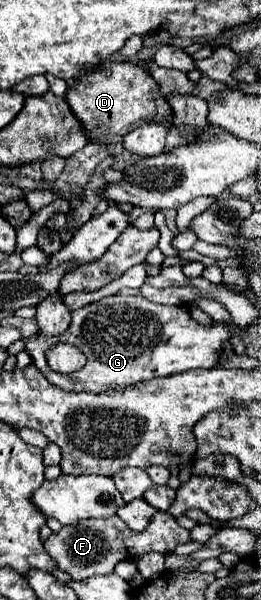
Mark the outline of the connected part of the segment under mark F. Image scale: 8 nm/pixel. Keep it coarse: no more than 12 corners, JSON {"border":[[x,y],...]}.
{"border":[[169,512],[143,532],[119,516],[63,526],[45,550],[73,580],[191,542]]}

